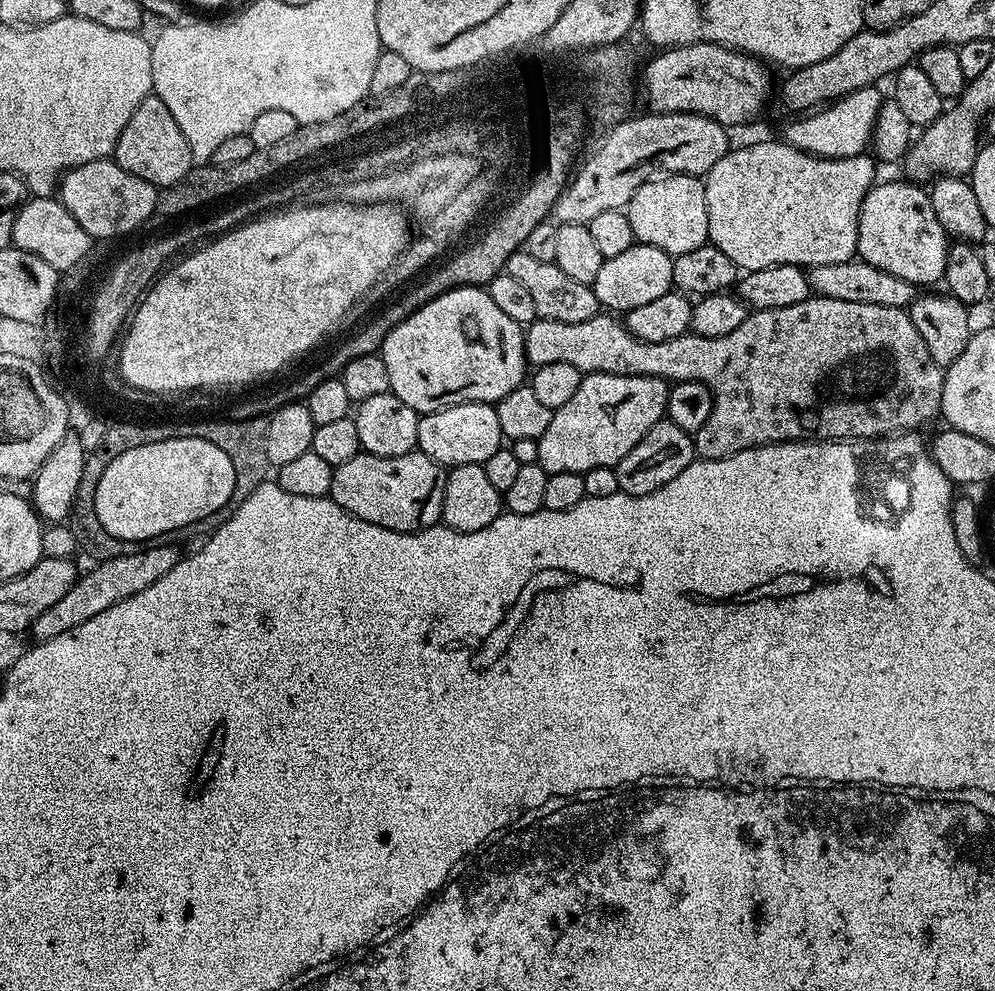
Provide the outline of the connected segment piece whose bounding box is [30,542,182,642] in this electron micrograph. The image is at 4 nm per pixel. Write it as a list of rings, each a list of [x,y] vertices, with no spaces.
[[[156,542],[151,546],[141,547],[134,554],[126,554],[118,558],[101,560],[93,563],[88,573],[77,575],[74,586],[50,610],[38,614],[30,629],[31,639],[43,642],[50,638],[58,638],[58,634],[66,634],[66,630],[74,630],[74,626],[82,626],[82,622],[90,622],[94,614],[102,614],[102,610],[110,610],[118,602],[130,598],[134,594],[142,594],[146,586],[154,586],[158,578],[162,578],[182,559],[182,552],[171,548],[168,544]]]

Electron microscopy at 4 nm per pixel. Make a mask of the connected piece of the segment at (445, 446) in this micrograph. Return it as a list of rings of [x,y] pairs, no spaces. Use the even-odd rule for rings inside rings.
[[[452,404],[437,412],[423,413],[418,422],[416,448],[448,470],[467,464],[484,465],[501,446],[498,414],[491,404]]]

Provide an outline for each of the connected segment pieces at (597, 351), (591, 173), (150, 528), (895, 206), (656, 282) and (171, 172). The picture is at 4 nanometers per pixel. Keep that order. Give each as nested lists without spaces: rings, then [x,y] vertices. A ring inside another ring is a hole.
[[[809,295],[808,299],[794,306],[782,306],[774,310],[753,311],[738,326],[738,330],[730,330],[730,334],[722,334],[722,338],[702,338],[695,334],[685,334],[678,338],[670,338],[670,342],[642,342],[642,338],[634,338],[630,330],[615,315],[601,314],[594,318],[586,318],[586,322],[554,322],[539,318],[527,325],[524,333],[524,358],[533,369],[550,366],[550,362],[566,362],[574,366],[582,374],[601,372],[602,374],[622,374],[623,376],[660,376],[663,380],[697,380],[705,384],[712,392],[712,409],[710,418],[702,426],[702,430],[694,433],[694,452],[702,460],[721,460],[727,456],[738,454],[742,450],[760,448],[763,444],[782,444],[790,440],[819,440],[821,442],[855,442],[858,440],[875,440],[920,430],[923,424],[940,416],[942,402],[942,386],[944,385],[945,369],[934,358],[930,358],[930,350],[926,350],[926,342],[922,342],[922,334],[918,334],[914,322],[903,308],[878,306],[866,302],[842,302],[838,298]]]
[[[689,112],[647,115],[633,115],[620,121],[605,135],[609,136],[597,146],[596,153],[575,169],[554,209],[555,219],[560,224],[589,224],[598,218],[598,214],[606,214],[606,210],[627,209],[636,189],[641,188],[647,180],[665,174],[707,177],[714,162],[730,151],[729,129],[709,116]]]
[[[194,436],[146,442],[146,446],[134,446],[118,454],[118,458],[114,458],[110,466],[106,466],[102,478],[98,478],[94,510],[98,514],[98,522],[102,522],[102,526],[106,526],[106,530],[114,538],[152,542],[163,537],[160,536],[163,532],[176,532],[179,528],[188,528],[191,524],[198,523],[199,520],[200,523],[207,521],[209,516],[222,510],[230,502],[234,482],[233,463],[225,451],[214,446],[213,442]]]
[[[888,180],[873,184],[858,214],[856,250],[859,259],[894,274],[894,278],[906,278],[906,282],[917,286],[939,285],[944,279],[950,237],[938,222],[938,214],[934,214],[928,192],[920,189],[923,187],[919,183],[911,183]]]
[[[633,242],[630,250],[622,250],[622,254],[614,254],[614,258],[604,259],[598,278],[591,284],[601,309],[612,314],[626,314],[673,291],[672,262],[673,257],[668,253],[639,242]]]
[[[154,94],[145,96],[138,110],[134,110],[130,122],[126,122],[126,130],[122,130],[116,143],[114,159],[122,170],[156,185],[160,190],[176,184],[194,167],[186,134],[178,130],[178,122],[174,122],[174,114],[166,110],[166,102]]]

